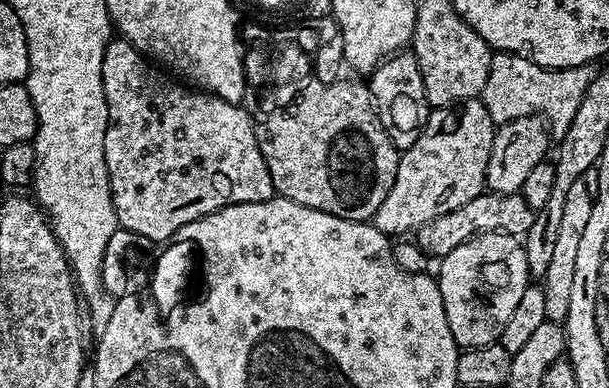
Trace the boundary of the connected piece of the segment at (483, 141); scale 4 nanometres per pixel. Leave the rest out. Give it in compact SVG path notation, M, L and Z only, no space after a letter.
M481 97L465 98L459 102L451 102L448 106L440 106L429 111L426 125L422 127L416 144L412 144L407 150L401 151L398 167L394 173L394 183L388 192L388 196L380 204L380 208L374 213L372 225L387 236L406 236L409 232L417 231L419 226L428 220L434 220L436 216L442 216L452 210L472 201L480 193L483 193L486 185L486 164L496 124L484 108Z

